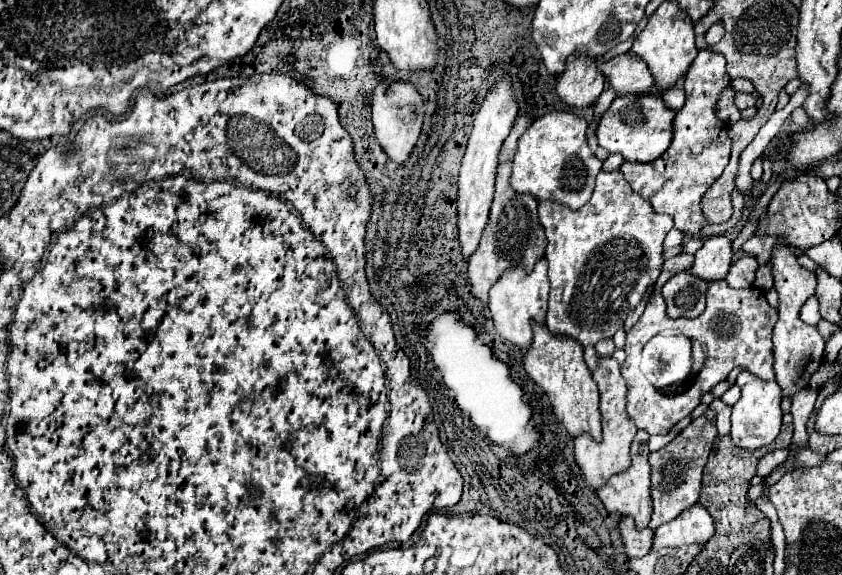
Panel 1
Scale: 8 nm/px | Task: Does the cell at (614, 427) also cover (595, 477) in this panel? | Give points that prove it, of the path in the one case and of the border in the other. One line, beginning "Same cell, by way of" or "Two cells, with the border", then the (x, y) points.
Same cell, by way of (611, 453)

